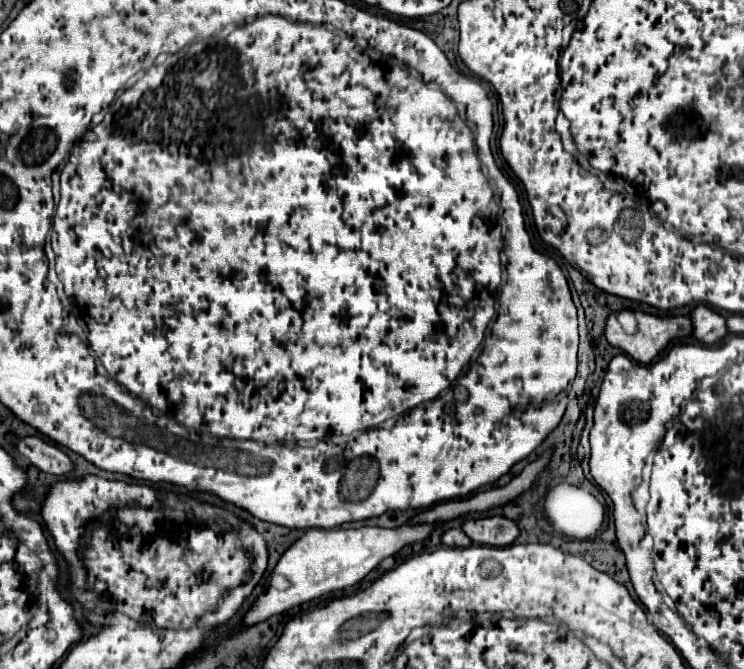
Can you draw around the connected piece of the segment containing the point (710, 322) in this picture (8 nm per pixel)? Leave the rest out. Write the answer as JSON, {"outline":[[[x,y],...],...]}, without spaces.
{"outline":[[[704,304],[696,306],[690,312],[690,320],[692,320],[692,336],[704,344],[716,344],[728,334],[728,330],[724,328],[726,324],[724,316],[720,316],[718,312],[714,312]]]}

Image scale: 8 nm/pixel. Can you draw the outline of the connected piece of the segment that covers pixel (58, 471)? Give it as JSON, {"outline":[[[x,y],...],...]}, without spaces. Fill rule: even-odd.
{"outline":[[[38,436],[22,438],[16,448],[22,456],[26,456],[42,472],[48,472],[48,474],[58,476],[58,478],[74,472],[72,460],[60,448],[56,448],[54,444],[42,440]]]}

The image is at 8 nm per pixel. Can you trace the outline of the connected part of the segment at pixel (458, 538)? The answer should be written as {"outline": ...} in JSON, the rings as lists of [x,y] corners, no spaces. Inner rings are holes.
{"outline":[[[448,528],[442,534],[442,544],[444,546],[470,546],[470,538],[460,530],[460,528]]]}

